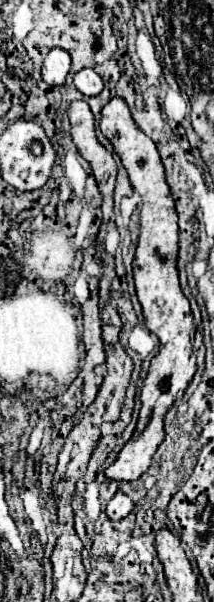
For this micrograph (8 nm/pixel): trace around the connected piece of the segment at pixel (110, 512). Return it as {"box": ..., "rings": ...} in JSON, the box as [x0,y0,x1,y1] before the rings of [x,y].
{"box":[106,491,134,521],"rings":[[[118,491],[118,493],[108,501],[106,515],[108,515],[110,519],[114,519],[114,521],[120,521],[120,519],[124,519],[124,517],[132,511],[132,507],[134,507],[134,501],[132,501],[128,495],[124,495],[124,493]]]}

